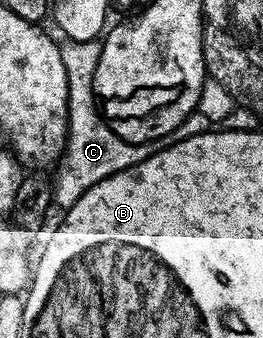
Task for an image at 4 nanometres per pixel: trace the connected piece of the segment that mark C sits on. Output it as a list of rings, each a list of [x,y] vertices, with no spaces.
[[[99,39],[74,40],[65,43],[60,50],[68,79],[68,142],[58,164],[60,173],[54,179],[54,200],[64,210],[72,208],[74,202],[90,190],[90,186],[98,186],[98,182],[142,162],[150,155],[148,144],[131,144],[118,138],[100,115],[96,92],[92,88],[92,79],[98,70],[100,45]]]

